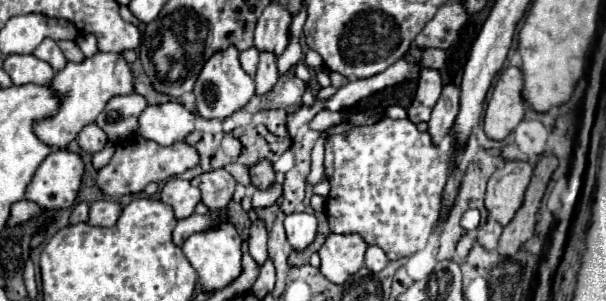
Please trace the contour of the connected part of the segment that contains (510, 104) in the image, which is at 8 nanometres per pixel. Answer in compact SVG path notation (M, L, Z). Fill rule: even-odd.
M508 66L506 70L502 70L502 74L500 74L496 86L494 86L492 98L486 106L484 132L486 132L488 138L504 140L518 126L518 122L524 118L524 100L522 100L520 92L522 92L522 72L516 66Z

